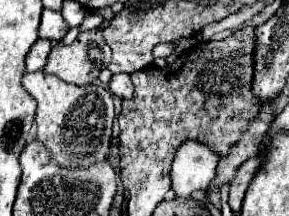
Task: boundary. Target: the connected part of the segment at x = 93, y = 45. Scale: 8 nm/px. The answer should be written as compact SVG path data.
M103 28L85 30L73 44L57 42L47 58L45 74L55 74L71 84L91 84L99 72L107 68L111 60L111 48L105 44Z

